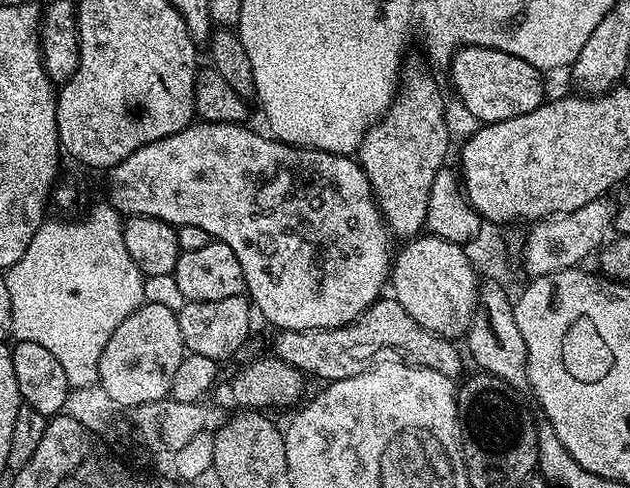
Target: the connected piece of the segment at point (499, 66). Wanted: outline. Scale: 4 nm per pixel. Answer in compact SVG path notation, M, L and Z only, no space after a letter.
M460 46L449 64L448 73L454 81L454 90L458 93L463 108L478 124L524 116L524 112L540 108L547 97L546 86L542 83L543 71L532 68L528 60L520 60L496 48Z

